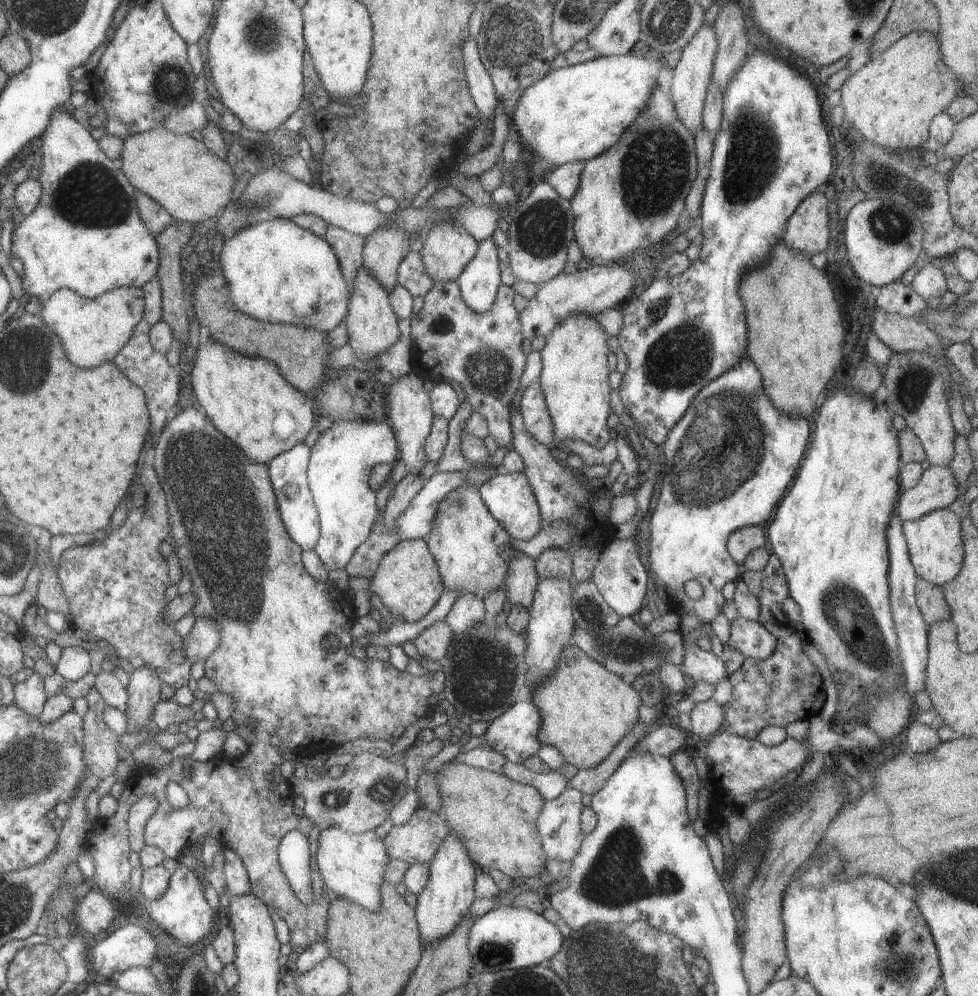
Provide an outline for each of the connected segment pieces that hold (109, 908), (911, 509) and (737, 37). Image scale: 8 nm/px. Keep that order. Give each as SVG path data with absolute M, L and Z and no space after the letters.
M92 887L76 904L75 918L78 917L79 931L90 936L104 932L116 918L116 908L112 900L109 895Z
M931 465L914 488L901 493L895 510L903 521L914 521L928 512L948 508L958 497L960 486L951 468Z
M728 4L717 16L714 28L718 34L718 48L713 64L713 78L724 93L728 88L728 82L734 78L734 74L746 62L750 53L750 42L746 36L740 6Z

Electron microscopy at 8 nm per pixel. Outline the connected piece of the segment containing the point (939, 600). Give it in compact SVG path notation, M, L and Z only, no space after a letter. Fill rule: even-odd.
M918 577L915 594L918 608L929 626L938 621L951 620L952 611L944 598L940 585Z

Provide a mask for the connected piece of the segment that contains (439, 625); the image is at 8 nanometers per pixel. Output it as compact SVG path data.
M438 620L431 626L425 628L413 643L420 656L427 660L441 661L454 638L453 630L446 620Z

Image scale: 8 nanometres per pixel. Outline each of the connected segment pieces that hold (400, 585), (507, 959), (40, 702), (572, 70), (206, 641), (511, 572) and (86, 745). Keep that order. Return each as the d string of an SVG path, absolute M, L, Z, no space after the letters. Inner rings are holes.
M412 538L400 541L385 554L370 580L370 587L394 618L417 622L436 606L445 586L425 539Z
M500 905L474 921L468 946L475 972L484 973L545 964L562 948L563 942L558 927L543 915L514 905Z
M29 671L27 676L21 677L16 684L13 684L15 692L14 703L35 720L38 720L40 714L42 714L47 700L44 679L38 673Z
M628 53L597 58L588 62L551 70L542 80L524 90L516 110L509 119L510 129L519 137L523 148L534 152L536 157L552 162L555 166L571 162L589 161L614 146L622 132L634 122L636 116L648 106L654 86L660 84L660 74L666 62L653 60L651 56L638 57Z
M198 618L189 635L182 640L184 656L193 663L205 661L220 646L220 640L220 628L212 620Z
M513 551L512 560L508 564L508 574L504 580L508 600L529 608L538 588L538 578L534 559L522 551Z
M94 688L85 696L88 711L83 716L83 756L88 771L104 779L114 775L118 761L120 740L102 718L107 703Z

